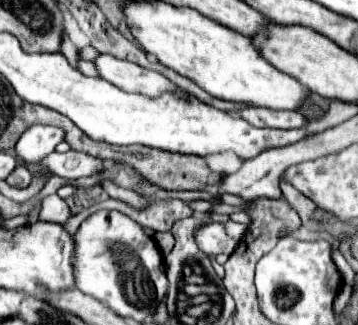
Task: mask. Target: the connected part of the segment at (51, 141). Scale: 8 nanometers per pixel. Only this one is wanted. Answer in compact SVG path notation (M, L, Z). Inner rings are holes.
M32 125L16 143L16 153L28 163L38 163L64 141L64 129L52 125Z

